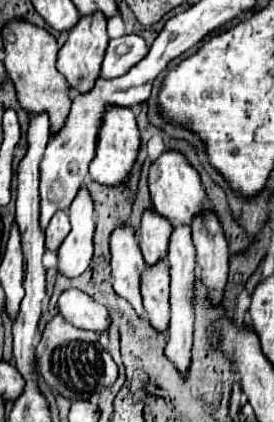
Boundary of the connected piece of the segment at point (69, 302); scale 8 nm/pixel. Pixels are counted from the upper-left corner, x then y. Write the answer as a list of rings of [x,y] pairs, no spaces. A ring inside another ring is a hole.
[[[67,289],[59,297],[59,313],[79,329],[105,331],[107,329],[107,307],[93,301],[79,289]]]

